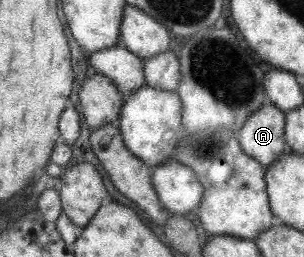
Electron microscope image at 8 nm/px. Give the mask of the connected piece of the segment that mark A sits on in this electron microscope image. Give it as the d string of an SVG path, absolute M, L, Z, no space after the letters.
M262 104L235 133L242 152L263 168L268 168L287 151L285 113L274 105Z

